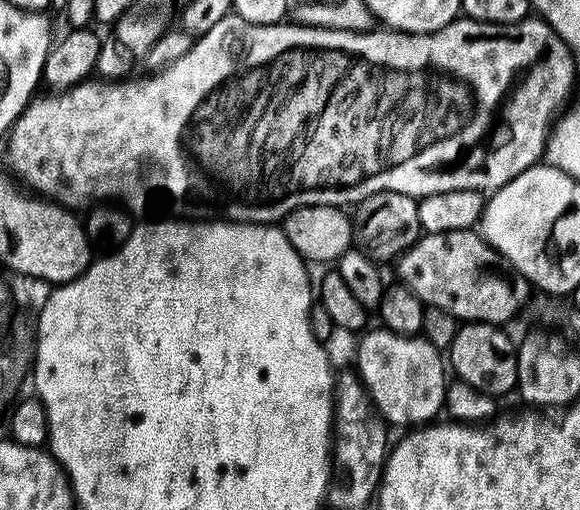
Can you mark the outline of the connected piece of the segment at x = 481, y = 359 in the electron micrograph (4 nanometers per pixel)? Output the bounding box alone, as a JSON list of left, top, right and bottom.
[446,322,517,398]

